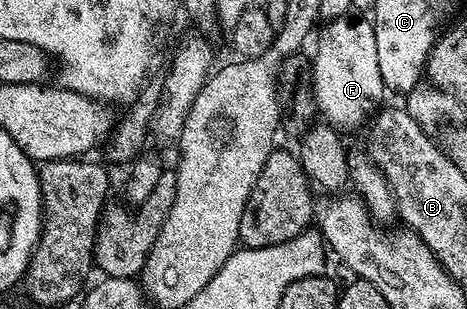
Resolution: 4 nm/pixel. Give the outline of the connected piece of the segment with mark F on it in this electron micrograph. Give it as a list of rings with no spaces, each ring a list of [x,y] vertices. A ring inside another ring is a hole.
[[[355,17],[351,19],[333,19],[326,24],[323,32],[320,30],[319,44],[315,47],[313,54],[313,66],[311,68],[311,78],[315,85],[315,106],[318,114],[326,122],[340,132],[346,133],[350,127],[359,127],[368,122],[380,110],[384,102],[385,88],[381,77],[381,65],[377,63],[377,37],[375,36],[375,24],[370,18]]]

